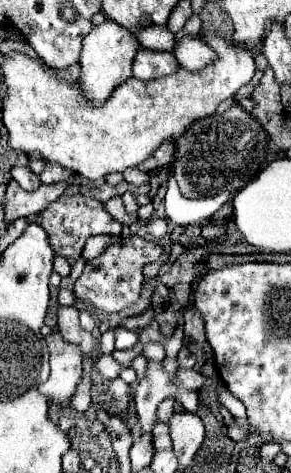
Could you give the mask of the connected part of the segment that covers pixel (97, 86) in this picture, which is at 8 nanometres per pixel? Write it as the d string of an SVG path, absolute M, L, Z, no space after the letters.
M106 19L104 23L94 25L94 29L84 37L84 49L80 53L80 77L76 81L84 97L90 99L90 103L104 103L118 85L132 77L132 61L138 51L140 43L136 37L118 23Z

